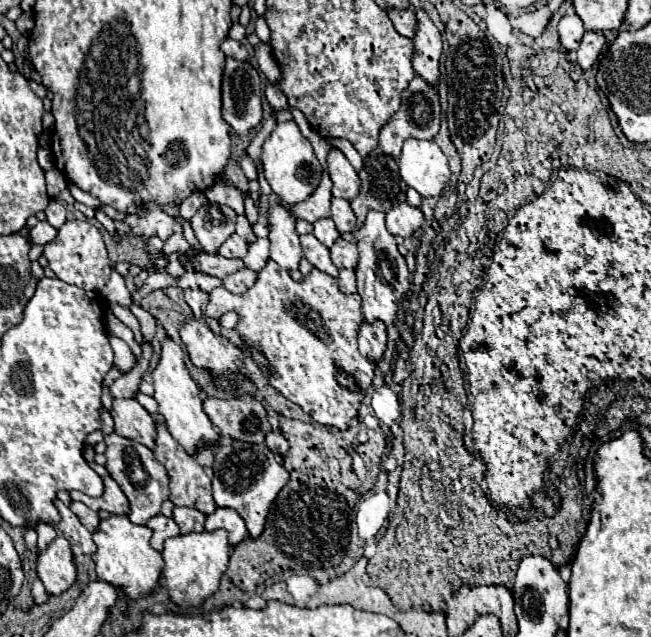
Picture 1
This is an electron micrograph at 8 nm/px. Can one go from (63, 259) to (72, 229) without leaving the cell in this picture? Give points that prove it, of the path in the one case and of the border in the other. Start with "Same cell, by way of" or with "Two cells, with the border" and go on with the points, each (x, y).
Same cell, by way of (68, 244)

